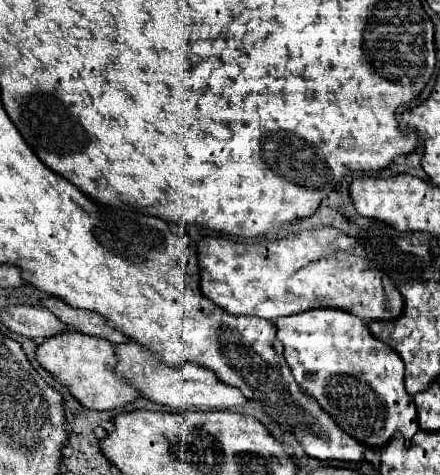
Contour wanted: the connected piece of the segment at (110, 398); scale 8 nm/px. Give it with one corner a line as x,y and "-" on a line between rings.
62,331
54,337
44,339
38,349
36,349
36,361
60,383
64,385
76,401
80,401
86,409
118,409
124,407
126,403
132,403
136,397
136,389
128,383
124,383
116,371
116,355
112,343
84,335
84,333
72,333
72,331

